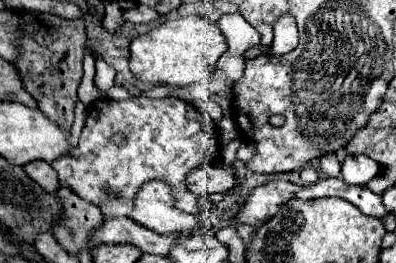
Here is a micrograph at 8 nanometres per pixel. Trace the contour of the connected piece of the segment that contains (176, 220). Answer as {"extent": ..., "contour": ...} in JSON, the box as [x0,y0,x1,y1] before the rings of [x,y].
{"extent":[129,181,201,235],"contour":[[[149,181],[141,185],[129,217],[161,235],[191,233],[201,221],[199,215],[189,215],[175,209],[171,189],[167,189],[167,185],[161,181]]]}

